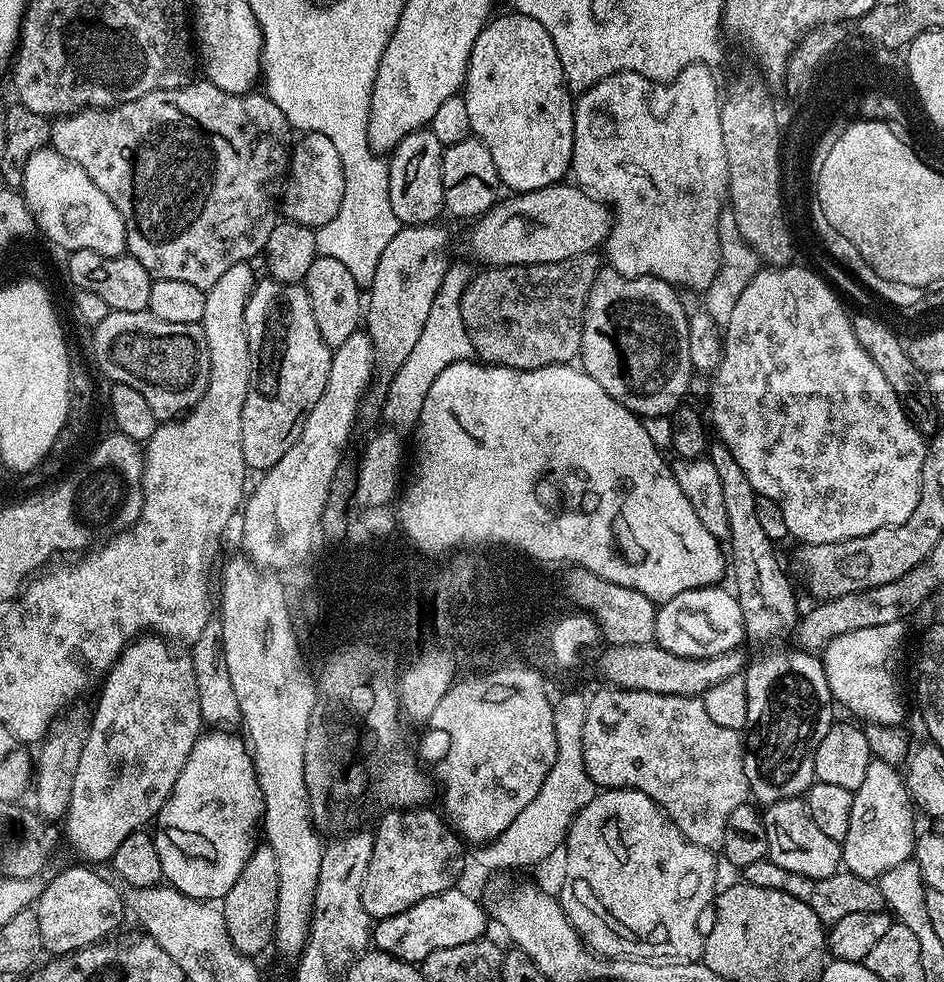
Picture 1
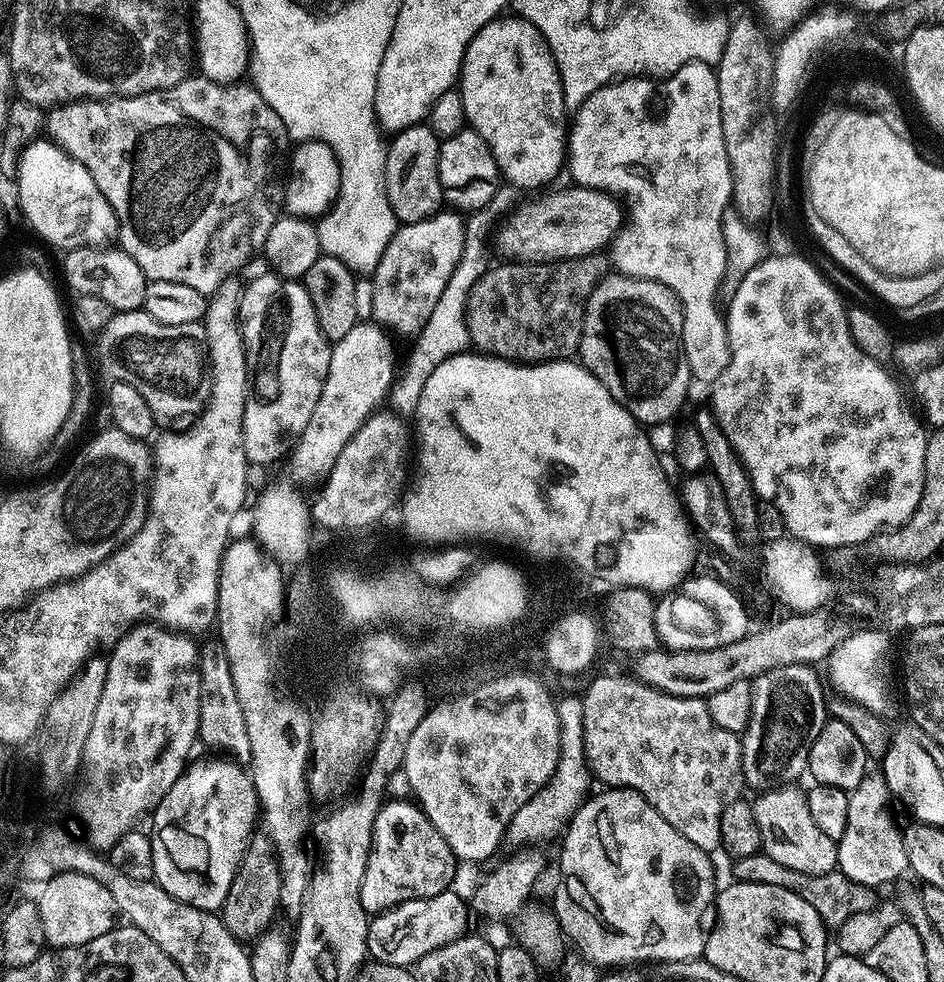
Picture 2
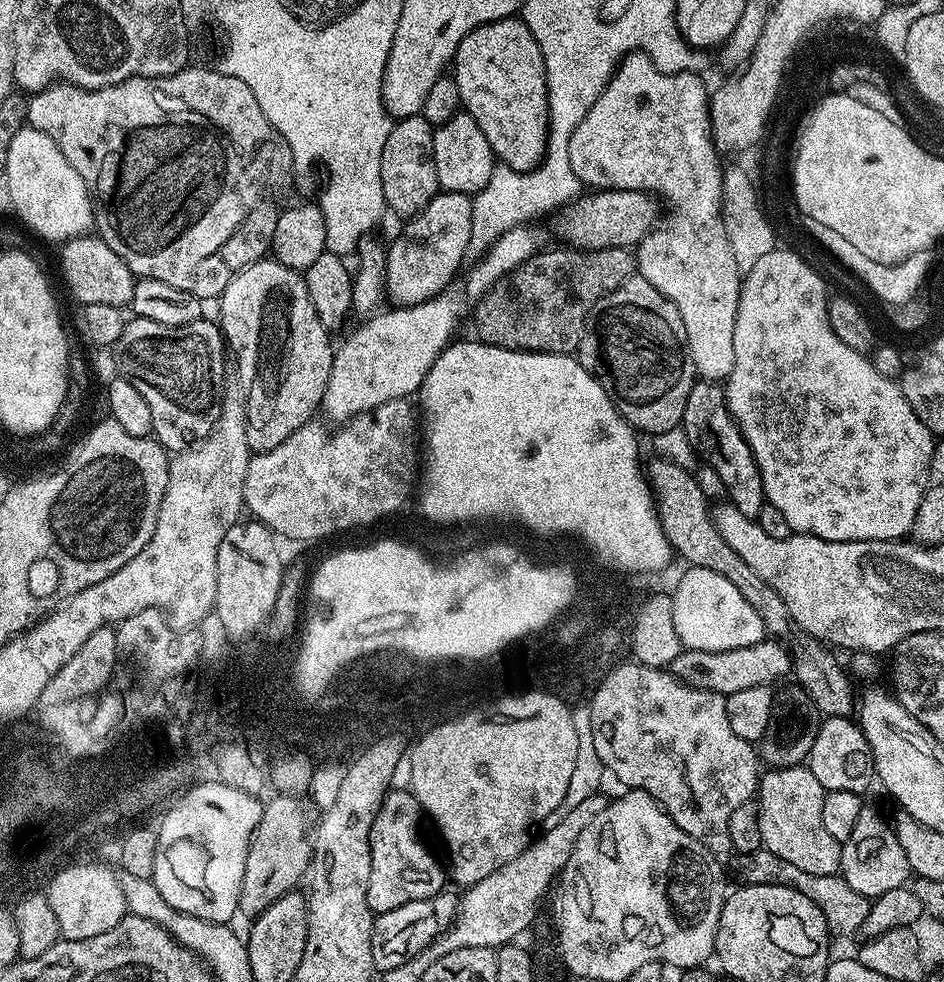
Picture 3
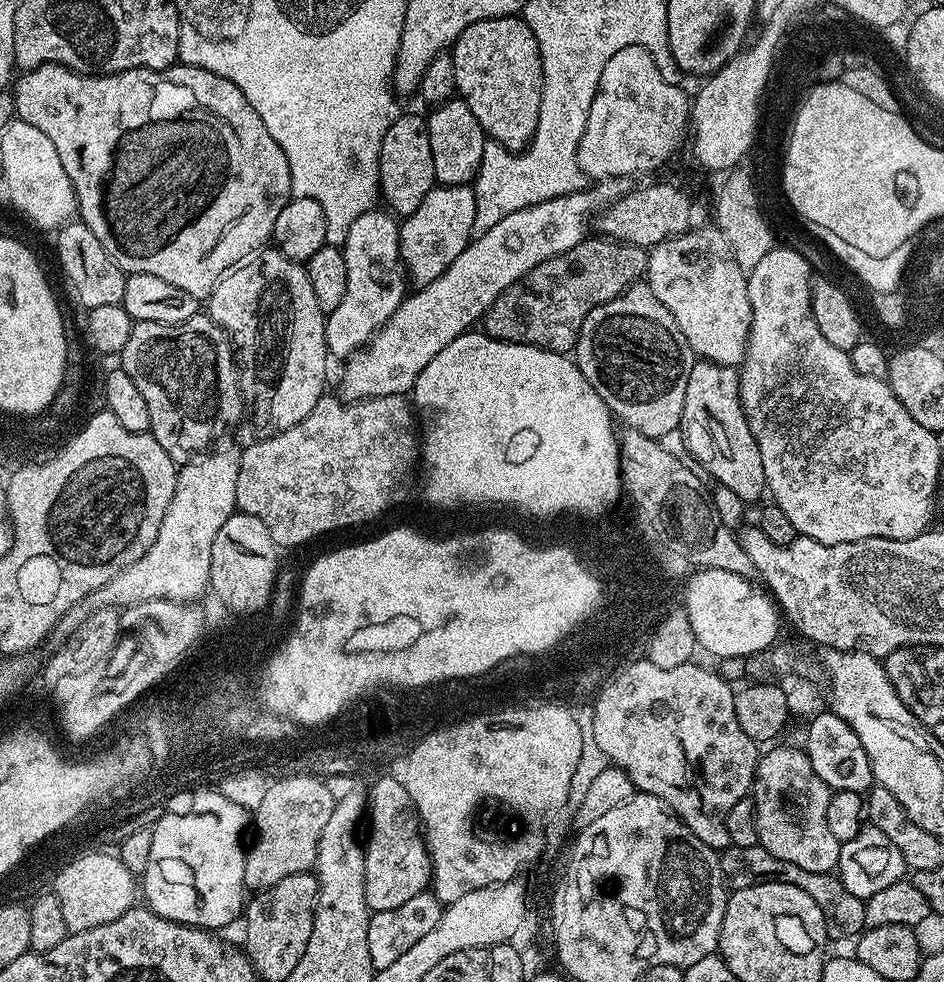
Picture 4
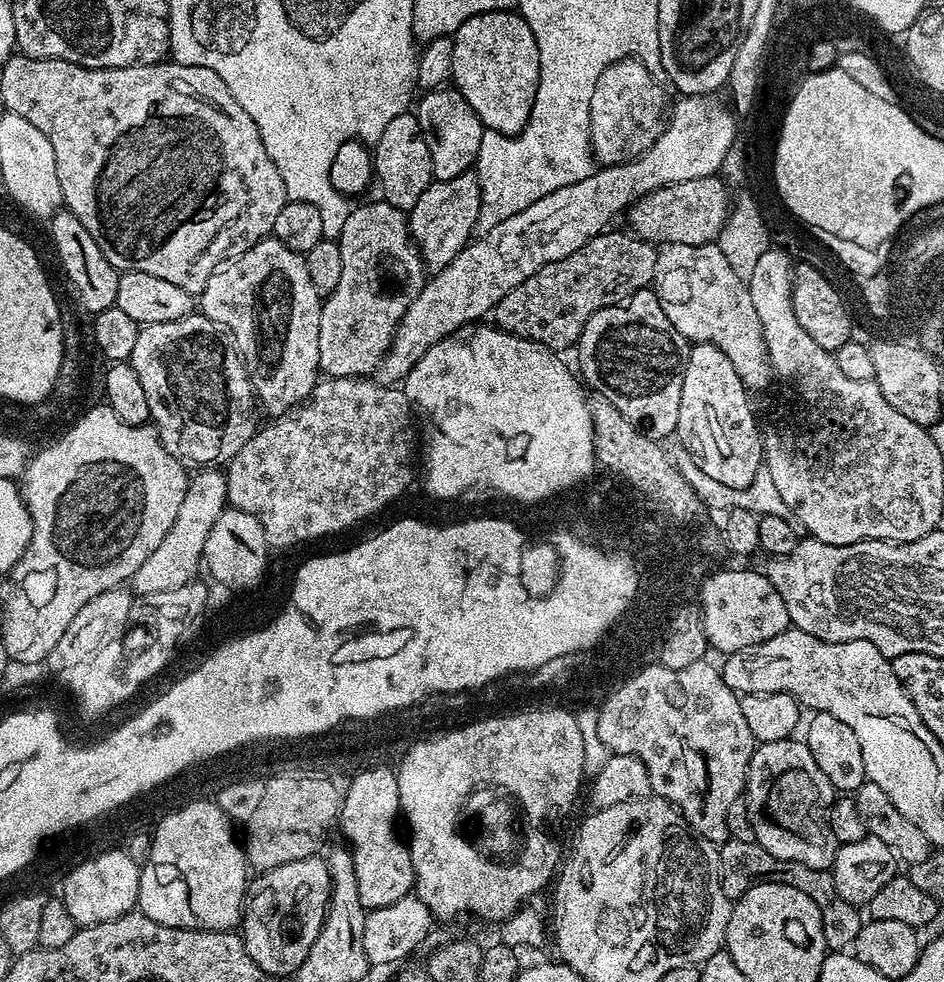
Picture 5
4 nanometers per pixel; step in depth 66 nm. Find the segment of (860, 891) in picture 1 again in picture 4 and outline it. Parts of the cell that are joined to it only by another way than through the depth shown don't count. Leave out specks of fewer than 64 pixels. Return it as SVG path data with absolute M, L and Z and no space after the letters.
M732 844L719 853L719 858L720 869L729 889L758 886L766 882L786 882L790 886L798 886L798 890L806 890L806 894L810 894L810 898L818 902L818 910L822 910L822 918L826 918L829 941L848 939L851 941L865 929L864 901L850 894L846 886L842 886L839 875L802 870L802 866L794 866L794 862L782 862L782 858L774 858L774 854L770 854L759 844L754 846Z

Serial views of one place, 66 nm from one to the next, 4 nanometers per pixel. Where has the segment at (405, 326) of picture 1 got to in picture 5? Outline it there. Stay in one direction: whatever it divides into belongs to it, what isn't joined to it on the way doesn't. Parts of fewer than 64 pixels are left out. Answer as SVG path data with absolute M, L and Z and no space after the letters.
M475 171L464 172L458 178L449 180L433 179L432 185L426 190L422 190L422 198L414 202L412 211L407 213L408 233L412 235L412 240L420 250L420 258L424 262L425 269L439 270L454 262L458 254L473 239L480 213L480 183Z

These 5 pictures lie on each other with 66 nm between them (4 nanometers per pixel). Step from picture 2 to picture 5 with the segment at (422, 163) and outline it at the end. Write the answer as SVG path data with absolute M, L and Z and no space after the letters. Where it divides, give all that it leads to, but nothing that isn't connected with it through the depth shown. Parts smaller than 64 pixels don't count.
M407 111L386 122L382 138L378 138L374 145L374 180L377 185L380 183L379 195L382 199L407 214L412 211L414 202L422 198L422 190L432 185L433 179L430 149L426 146L426 138L416 115Z

